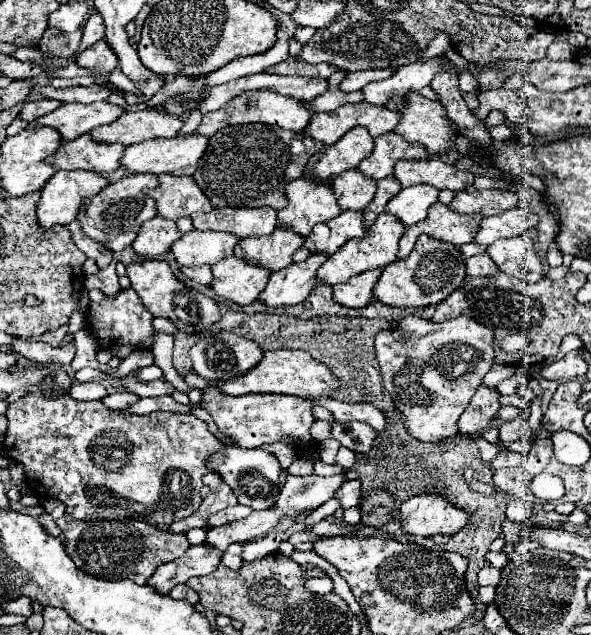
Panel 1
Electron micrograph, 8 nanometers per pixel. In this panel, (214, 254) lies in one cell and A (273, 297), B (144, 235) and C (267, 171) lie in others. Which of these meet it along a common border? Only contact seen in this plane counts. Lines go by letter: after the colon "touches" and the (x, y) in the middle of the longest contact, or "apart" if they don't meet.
A: apart
B: touches (174, 243)
C: apart

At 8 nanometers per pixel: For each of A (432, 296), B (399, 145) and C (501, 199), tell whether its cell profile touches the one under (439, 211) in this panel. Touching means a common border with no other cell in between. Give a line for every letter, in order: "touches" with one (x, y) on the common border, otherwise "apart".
A: touches (428, 238)
B: apart
C: touches (464, 213)

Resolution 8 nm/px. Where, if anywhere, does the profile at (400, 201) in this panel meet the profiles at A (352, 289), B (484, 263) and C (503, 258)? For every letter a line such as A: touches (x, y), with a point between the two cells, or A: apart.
A: apart
B: apart
C: apart

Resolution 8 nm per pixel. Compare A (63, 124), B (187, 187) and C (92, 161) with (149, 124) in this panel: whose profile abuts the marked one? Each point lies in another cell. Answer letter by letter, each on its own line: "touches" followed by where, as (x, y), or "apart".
A: touches (106, 123)
B: apart
C: touches (105, 143)

